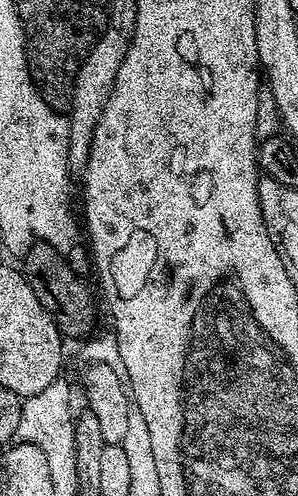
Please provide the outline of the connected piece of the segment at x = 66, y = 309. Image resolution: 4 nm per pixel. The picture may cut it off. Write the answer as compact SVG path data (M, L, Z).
M34 244L20 260L20 271L26 277L28 286L32 286L32 294L40 298L40 306L52 314L56 326L63 337L78 340L89 337L94 328L94 296L90 293L87 281L77 276L68 266L65 255L56 251L50 244Z

